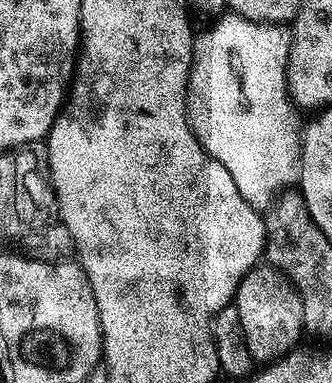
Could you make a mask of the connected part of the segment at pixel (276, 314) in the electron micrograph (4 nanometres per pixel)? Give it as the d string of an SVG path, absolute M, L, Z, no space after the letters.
M257 265L248 270L236 290L234 306L238 321L242 321L244 344L257 364L275 363L293 350L299 344L296 342L300 335L305 334L300 295L271 265Z

